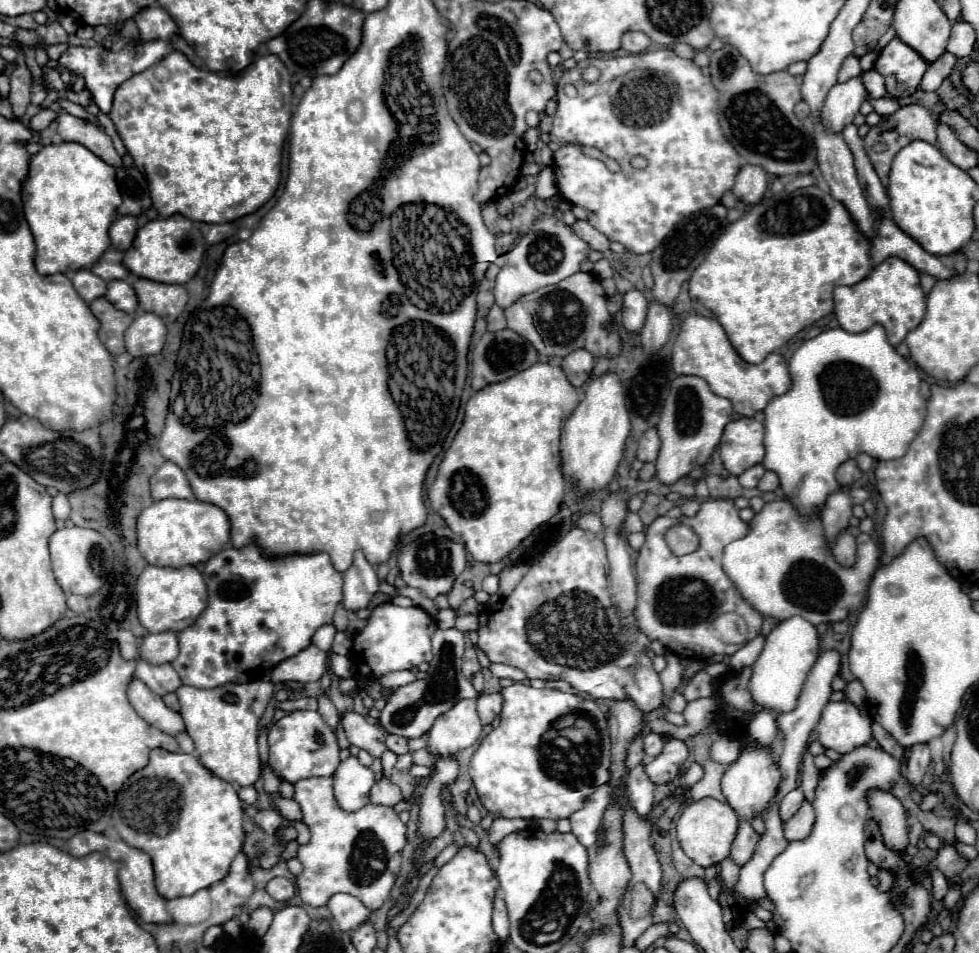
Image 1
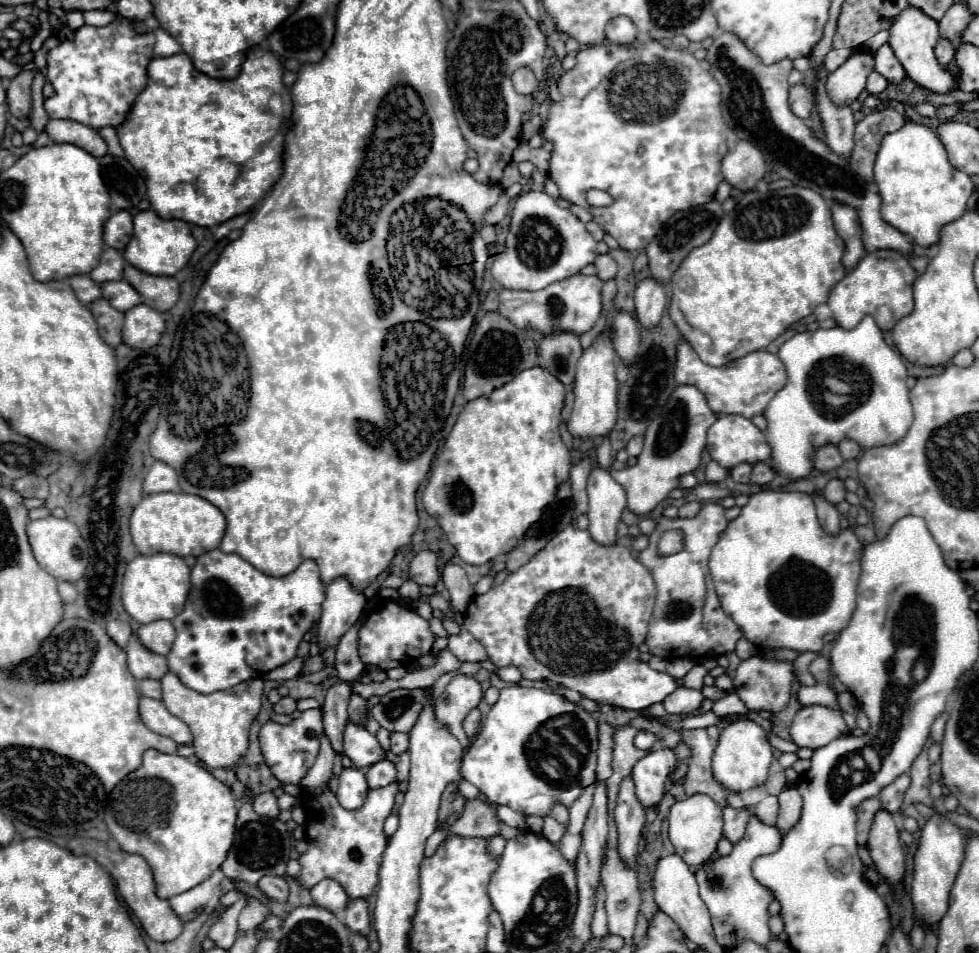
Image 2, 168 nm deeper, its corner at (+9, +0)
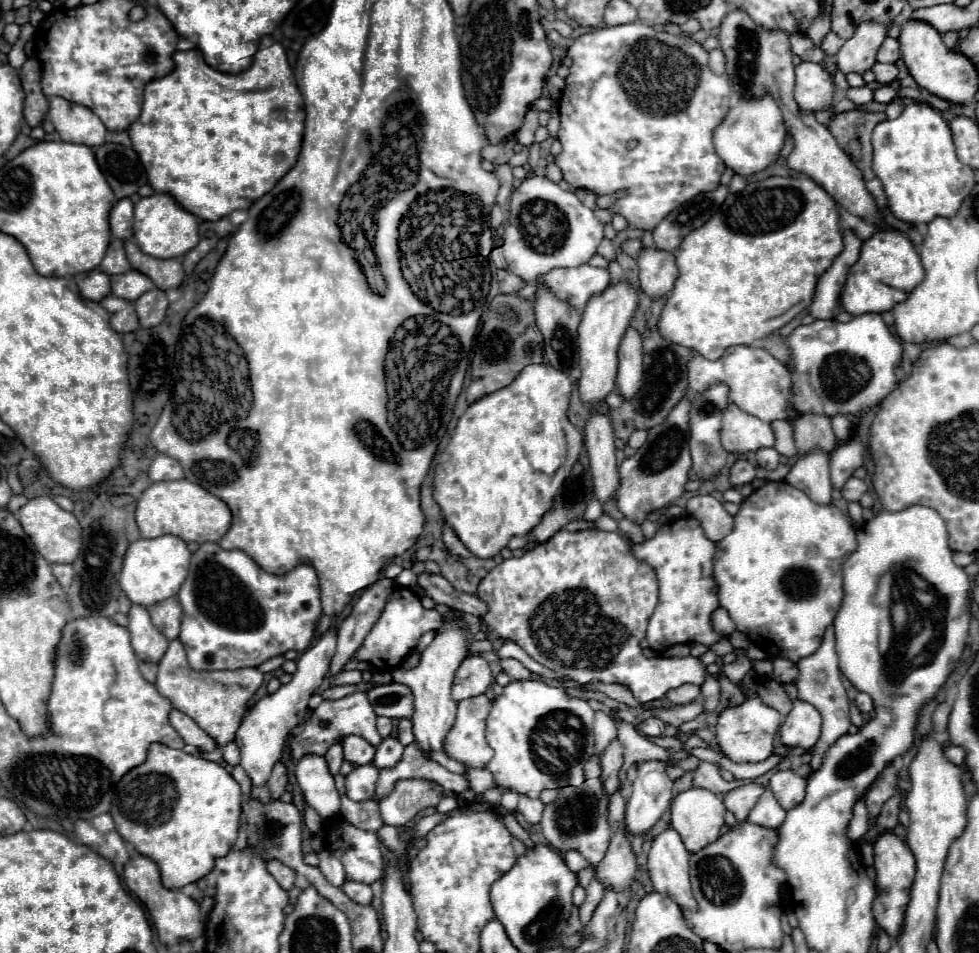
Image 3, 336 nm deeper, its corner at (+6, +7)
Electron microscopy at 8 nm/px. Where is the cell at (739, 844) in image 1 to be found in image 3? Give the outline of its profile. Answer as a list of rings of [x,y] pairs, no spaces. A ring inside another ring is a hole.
[[[747,784],[747,786],[735,788],[735,790],[731,790],[731,792],[725,794],[723,804],[725,804],[725,808],[727,808],[729,812],[735,814],[735,818],[737,818],[739,822],[743,822],[743,820],[747,820],[751,808],[757,804],[757,800],[759,800],[759,796],[763,794],[763,790],[765,790],[765,788],[759,786],[759,784]]]

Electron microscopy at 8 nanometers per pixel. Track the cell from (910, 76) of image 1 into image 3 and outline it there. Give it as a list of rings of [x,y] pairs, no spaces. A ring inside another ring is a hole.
[[[885,38],[881,48],[879,48],[879,54],[877,54],[877,62],[885,62],[885,64],[895,64],[897,60],[901,58],[901,52],[899,52],[899,42],[895,38]]]

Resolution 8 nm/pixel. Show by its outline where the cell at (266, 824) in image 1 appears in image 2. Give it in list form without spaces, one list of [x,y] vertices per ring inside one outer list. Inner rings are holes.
[[[260,793],[254,797],[254,811],[258,815],[264,815],[264,817],[278,817],[280,809],[278,809],[278,803],[276,803],[276,795],[274,793]]]

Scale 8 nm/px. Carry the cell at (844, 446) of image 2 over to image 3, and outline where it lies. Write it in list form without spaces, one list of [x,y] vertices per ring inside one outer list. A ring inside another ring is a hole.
[[[835,416],[831,420],[833,424],[833,432],[837,436],[839,442],[849,442],[853,438],[853,420],[847,416]]]

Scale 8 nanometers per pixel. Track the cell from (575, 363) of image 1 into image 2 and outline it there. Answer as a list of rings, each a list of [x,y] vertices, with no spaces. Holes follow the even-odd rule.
[[[552,333],[552,337],[542,337],[540,341],[540,365],[546,367],[564,385],[574,381],[580,355],[582,347],[576,333]]]

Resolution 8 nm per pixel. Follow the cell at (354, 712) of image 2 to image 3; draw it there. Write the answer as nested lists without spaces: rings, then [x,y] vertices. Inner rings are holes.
[[[357,690],[357,692],[353,692],[353,694],[345,696],[345,698],[339,698],[339,700],[323,700],[313,710],[309,720],[305,722],[303,732],[293,736],[291,742],[289,742],[293,764],[297,764],[307,754],[323,756],[327,752],[327,748],[331,746],[331,742],[337,742],[343,736],[359,734],[359,736],[367,738],[373,746],[379,746],[381,744],[381,736],[375,730],[375,720],[377,720],[377,714],[375,714],[369,698],[367,698],[367,692]]]

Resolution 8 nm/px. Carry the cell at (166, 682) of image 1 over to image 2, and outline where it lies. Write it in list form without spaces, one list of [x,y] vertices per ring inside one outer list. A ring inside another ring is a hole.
[[[136,635],[130,637],[130,643],[126,647],[128,653],[128,669],[136,679],[160,679],[166,671],[166,657],[152,653],[150,649],[144,649],[144,645],[140,645],[140,639]]]

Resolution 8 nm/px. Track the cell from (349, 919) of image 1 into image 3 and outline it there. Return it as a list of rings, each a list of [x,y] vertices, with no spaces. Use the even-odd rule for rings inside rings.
[[[325,850],[319,852],[319,870],[323,872],[323,876],[327,878],[329,884],[333,886],[343,886],[345,884],[345,870],[343,870],[343,864],[331,854]]]

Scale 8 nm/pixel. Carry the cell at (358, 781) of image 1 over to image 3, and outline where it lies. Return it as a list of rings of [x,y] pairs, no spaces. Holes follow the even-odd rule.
[[[373,764],[365,766],[355,766],[347,776],[345,776],[345,794],[351,800],[369,800],[375,794],[375,782],[377,782],[379,770],[375,770]]]

